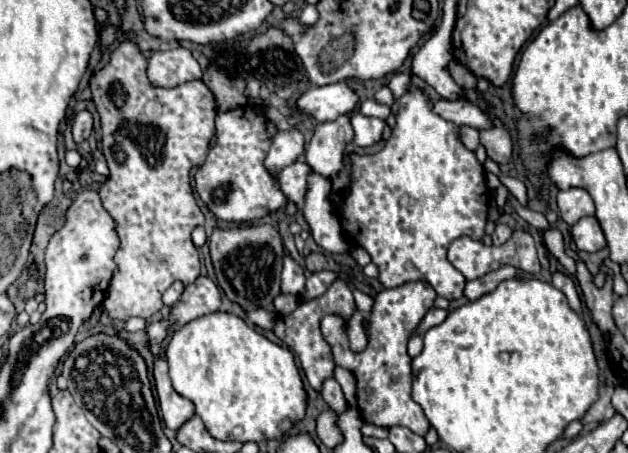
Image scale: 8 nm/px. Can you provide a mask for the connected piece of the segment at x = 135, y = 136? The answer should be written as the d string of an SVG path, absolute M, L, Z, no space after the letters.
M126 40L112 50L104 68L90 78L92 100L100 114L102 154L110 168L110 178L102 184L100 198L116 220L120 236L120 248L114 256L118 274L112 276L108 296L102 302L114 320L128 320L132 316L148 320L164 306L162 294L174 280L192 284L200 274L200 258L190 234L198 224L204 224L204 214L194 200L188 176L190 168L202 164L208 154L208 140L214 134L216 100L202 80L190 80L174 88L154 86L146 76L146 68L148 58L138 44Z

